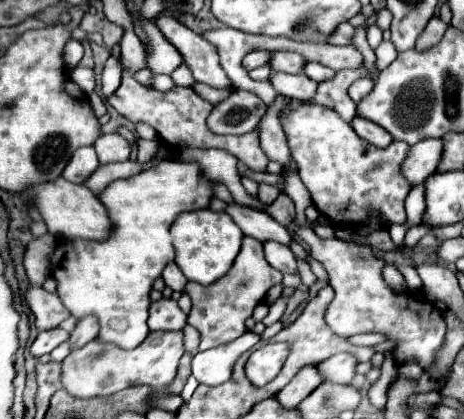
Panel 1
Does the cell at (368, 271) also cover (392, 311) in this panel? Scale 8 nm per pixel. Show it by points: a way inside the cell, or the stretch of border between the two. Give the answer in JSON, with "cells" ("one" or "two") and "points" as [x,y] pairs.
{"cells":"one","points":[[387,299]]}

